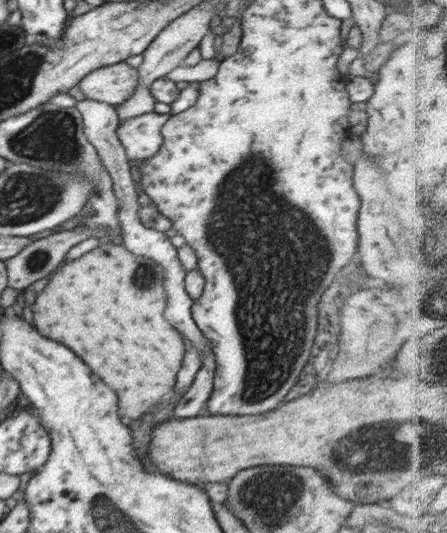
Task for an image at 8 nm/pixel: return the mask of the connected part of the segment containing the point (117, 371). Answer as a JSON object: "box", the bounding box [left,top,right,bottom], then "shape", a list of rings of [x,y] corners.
{"box":[31,242,184,418],"shape":[[[102,242],[97,248],[90,250],[88,253],[82,255],[78,260],[74,262],[68,262],[64,264],[52,278],[50,282],[46,284],[44,292],[38,294],[36,301],[31,306],[34,318],[34,324],[36,328],[46,336],[46,338],[54,338],[58,342],[62,342],[64,346],[68,346],[70,350],[74,350],[90,368],[94,374],[98,374],[120,398],[120,416],[128,416],[128,418],[138,418],[142,414],[146,414],[148,408],[152,408],[156,402],[160,402],[174,386],[176,382],[176,374],[178,374],[178,366],[182,368],[182,356],[184,356],[184,342],[180,338],[180,334],[172,328],[170,322],[164,320],[164,308],[166,308],[166,292],[164,292],[164,286],[162,286],[162,278],[164,269],[152,258],[144,258],[138,256],[133,252],[130,252],[123,244],[115,245],[113,242]]]}

